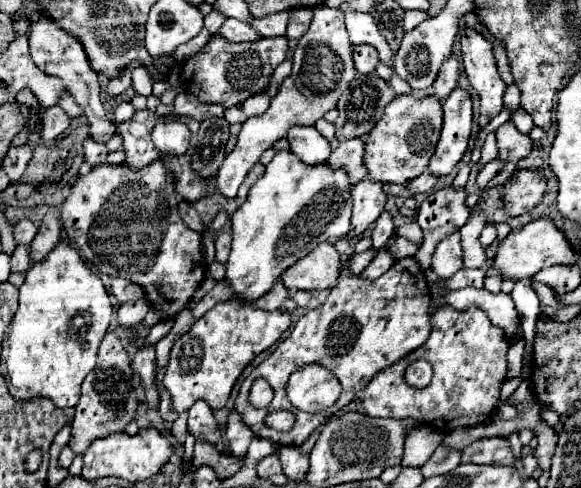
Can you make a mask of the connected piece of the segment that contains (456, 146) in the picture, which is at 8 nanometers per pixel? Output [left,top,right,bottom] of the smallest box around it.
[428,88,472,176]

